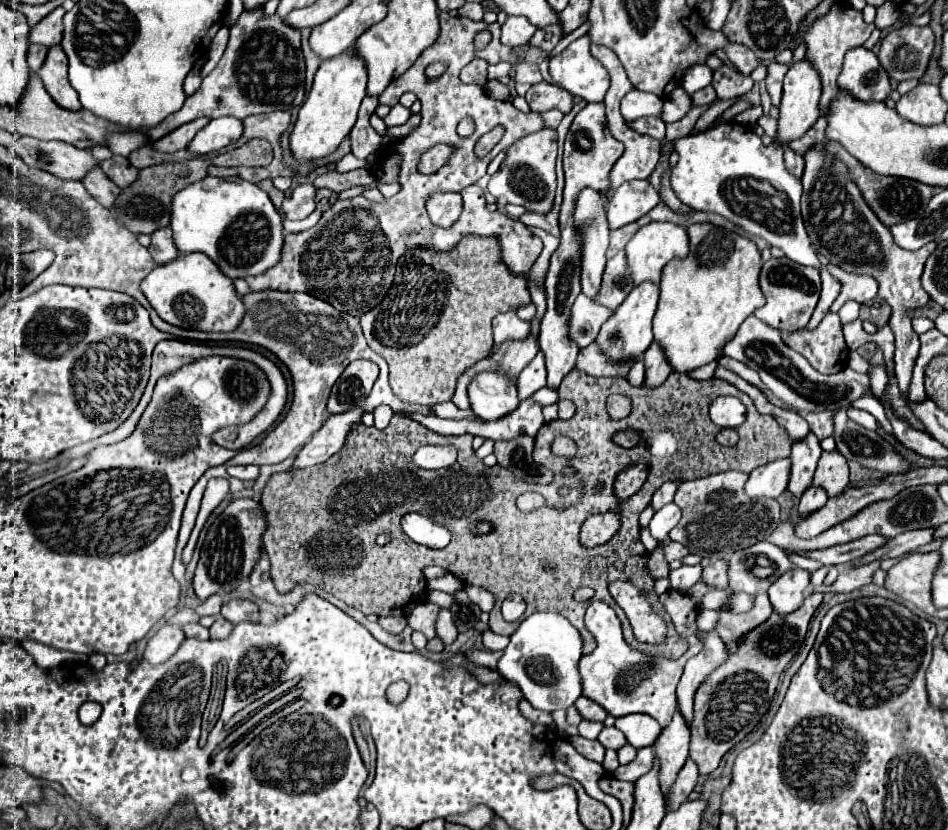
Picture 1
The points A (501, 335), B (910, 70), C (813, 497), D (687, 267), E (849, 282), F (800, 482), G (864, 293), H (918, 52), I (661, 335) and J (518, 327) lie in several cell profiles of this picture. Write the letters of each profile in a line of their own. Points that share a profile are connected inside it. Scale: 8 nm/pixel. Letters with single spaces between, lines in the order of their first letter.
A J
B H
C
D I
E G
F

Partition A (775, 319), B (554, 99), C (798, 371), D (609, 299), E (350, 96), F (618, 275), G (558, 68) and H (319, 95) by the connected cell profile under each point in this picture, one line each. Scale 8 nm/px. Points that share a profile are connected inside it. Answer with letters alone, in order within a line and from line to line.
A
B
C
D F
E H
G

